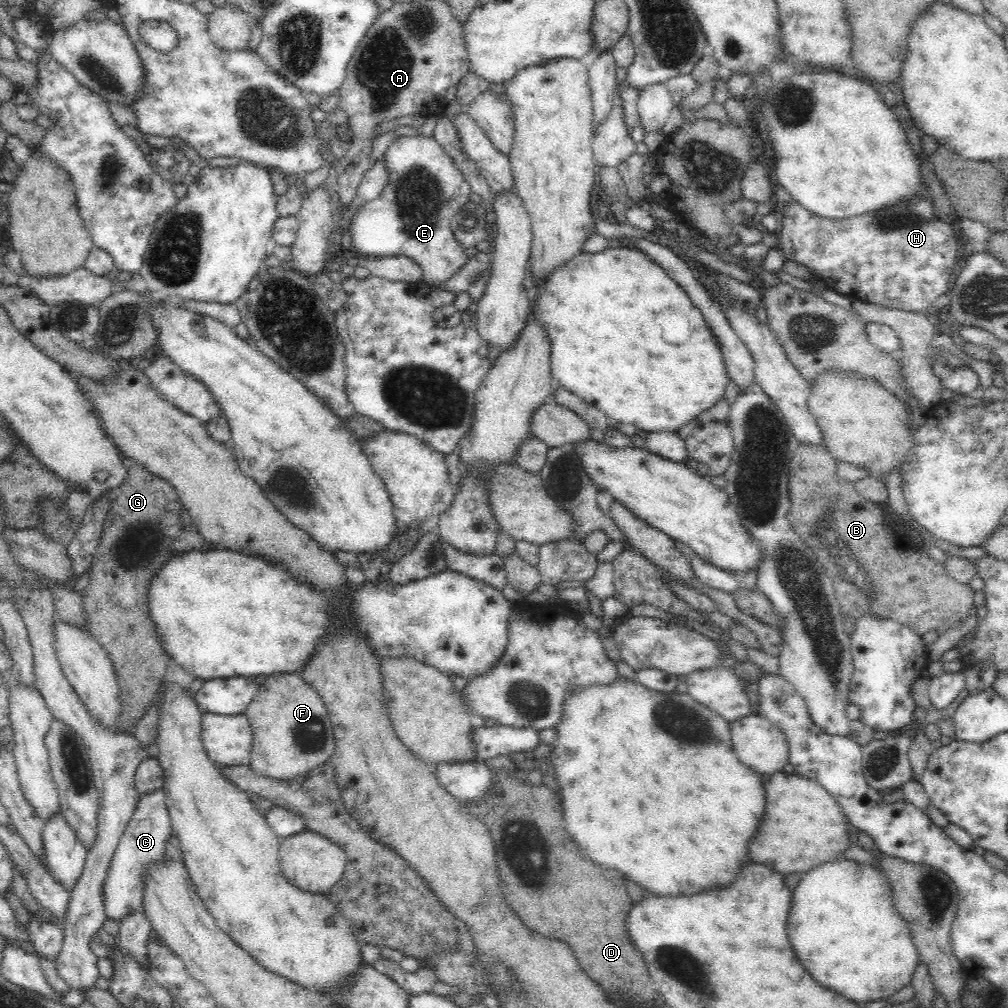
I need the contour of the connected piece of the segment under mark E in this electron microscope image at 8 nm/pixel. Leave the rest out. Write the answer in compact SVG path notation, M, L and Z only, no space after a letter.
M400 136L389 144L383 157L390 182L378 198L363 204L353 216L350 224L352 251L369 258L404 255L421 266L425 283L440 284L468 260L452 233L451 220L470 201L470 183L432 136Z

